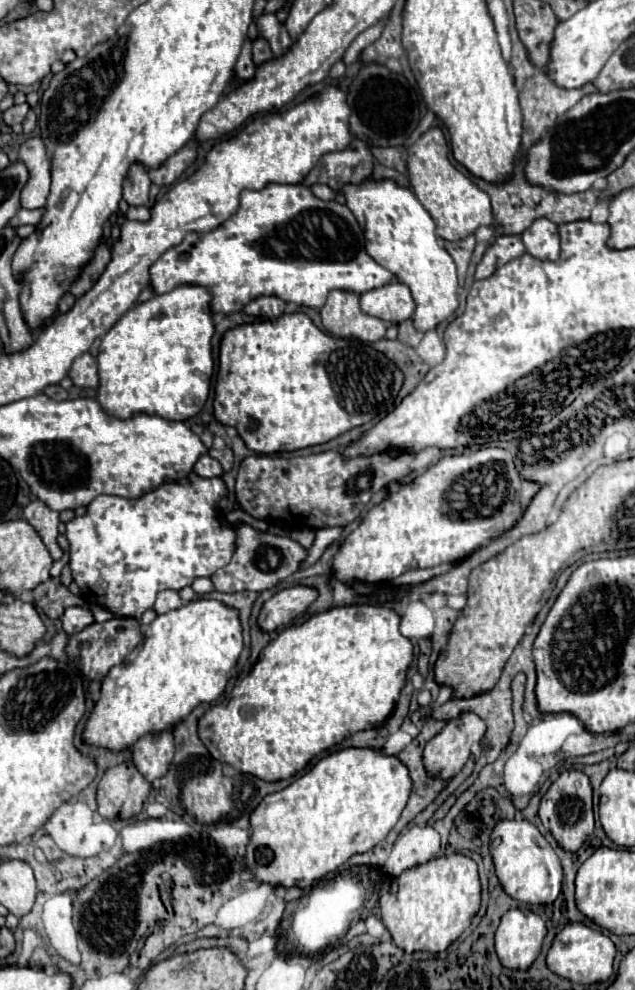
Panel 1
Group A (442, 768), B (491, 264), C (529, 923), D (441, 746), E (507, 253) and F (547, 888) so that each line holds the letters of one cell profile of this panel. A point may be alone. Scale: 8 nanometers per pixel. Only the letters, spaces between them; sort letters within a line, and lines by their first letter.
A D
B E
C
F

